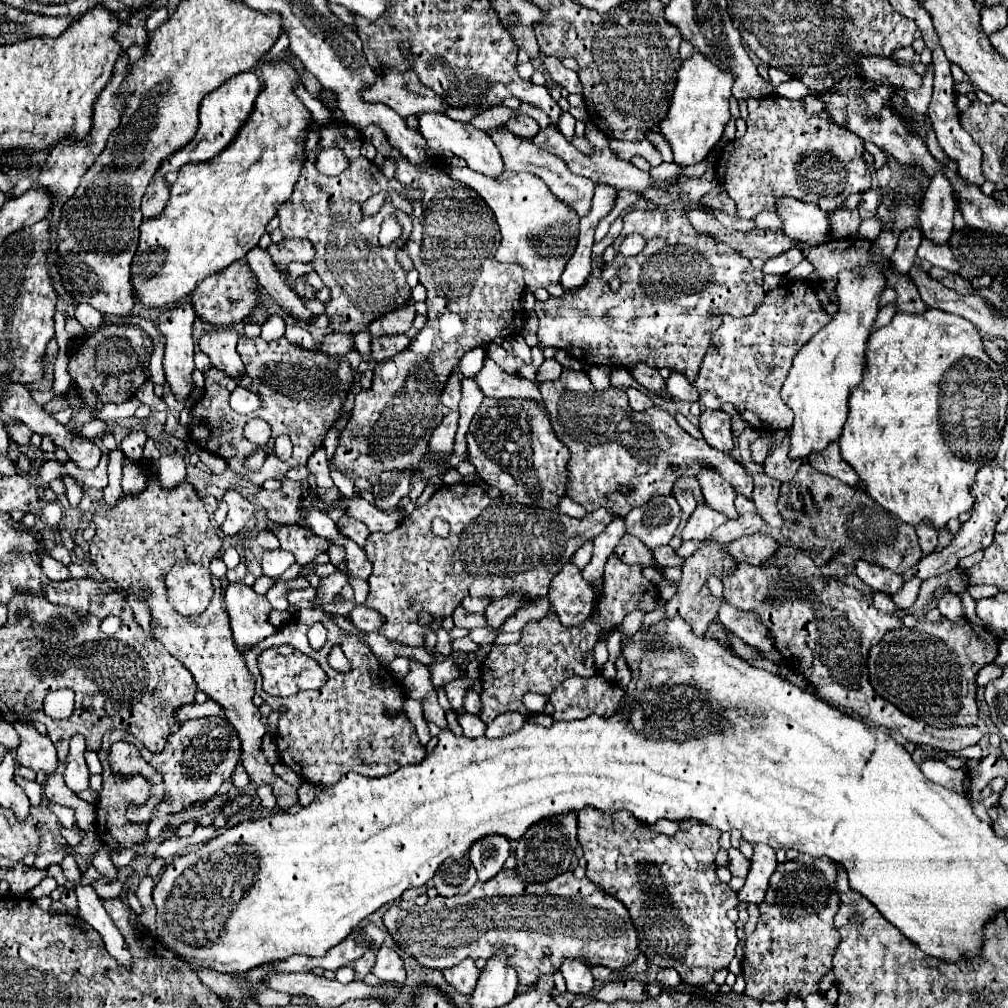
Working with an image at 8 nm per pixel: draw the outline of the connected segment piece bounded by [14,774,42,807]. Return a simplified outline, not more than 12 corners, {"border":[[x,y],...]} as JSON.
{"border":[[14,774],[14,781],[24,789],[32,807],[42,805],[42,787]]}

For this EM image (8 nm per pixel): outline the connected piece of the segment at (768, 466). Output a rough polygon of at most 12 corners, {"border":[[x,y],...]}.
{"border":[[788,437],[770,453],[764,473],[782,483],[796,475],[804,461],[788,457]]}

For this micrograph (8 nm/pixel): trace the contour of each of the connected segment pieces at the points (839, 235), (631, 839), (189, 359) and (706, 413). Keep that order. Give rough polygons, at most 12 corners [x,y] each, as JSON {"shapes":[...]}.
{"shapes":[[[858,209],[830,213],[832,239],[858,235]],[[578,813],[586,877],[640,951],[706,985],[738,943],[720,831]],[[190,303],[158,317],[164,337],[166,381],[176,397],[188,397],[194,371]],[[704,409],[704,441],[724,453],[734,449],[730,415]]]}

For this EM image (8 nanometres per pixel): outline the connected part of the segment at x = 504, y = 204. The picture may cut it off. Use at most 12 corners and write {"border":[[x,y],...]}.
{"border":[[438,167],[494,211],[496,259],[558,283],[580,215],[540,177]]}

